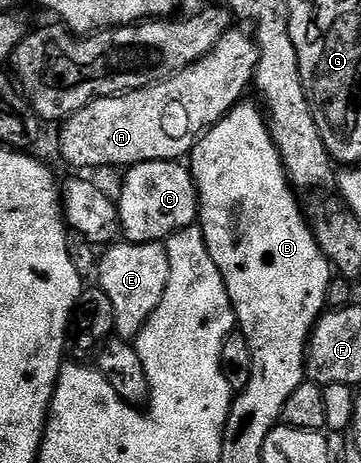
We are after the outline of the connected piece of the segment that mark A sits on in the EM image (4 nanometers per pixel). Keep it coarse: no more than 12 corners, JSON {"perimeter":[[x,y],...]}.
{"perimeter":[[231,30],[171,80],[62,125],[74,168],[189,157],[243,103],[258,46]]}

